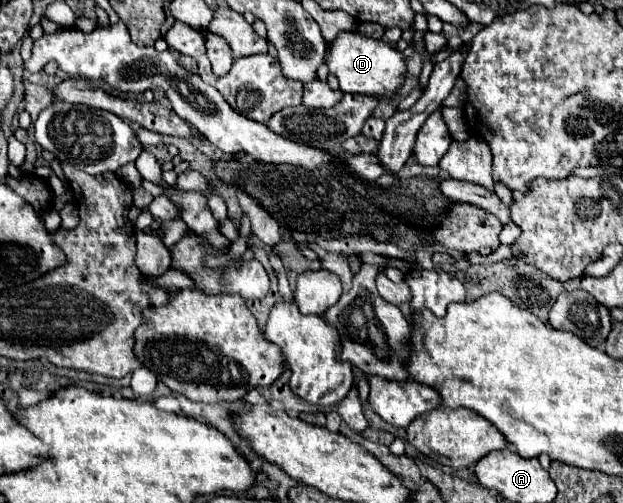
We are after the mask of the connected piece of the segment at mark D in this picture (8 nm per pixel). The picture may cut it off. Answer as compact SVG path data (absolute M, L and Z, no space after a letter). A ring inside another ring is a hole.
M355 31L339 33L327 47L325 55L329 73L339 79L339 87L343 93L361 93L361 95L377 95L391 97L397 91L405 77L405 59L391 45L365 37Z

